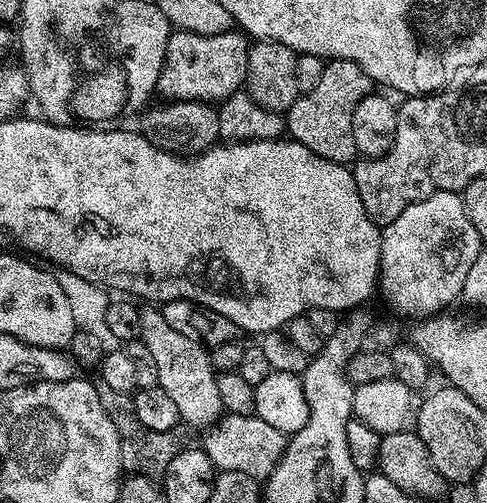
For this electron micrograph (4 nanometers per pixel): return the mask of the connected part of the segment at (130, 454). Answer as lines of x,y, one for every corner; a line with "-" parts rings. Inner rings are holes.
103,382
96,384
98,390
98,398
102,402
102,410
106,410
106,414
110,414
110,422
114,422
114,430
118,430
118,446
120,447
120,467
125,473
133,476
145,476
151,480
159,481
166,474
166,466
170,466
170,462
174,462
174,458
178,458
180,452
185,451
183,427
177,426
170,430
150,430
138,420
136,406
133,397
127,392
115,392
109,384

